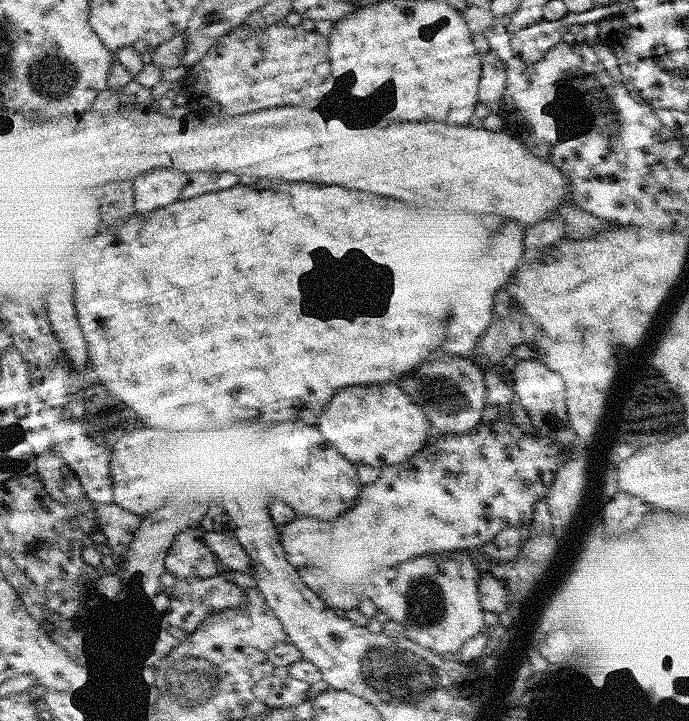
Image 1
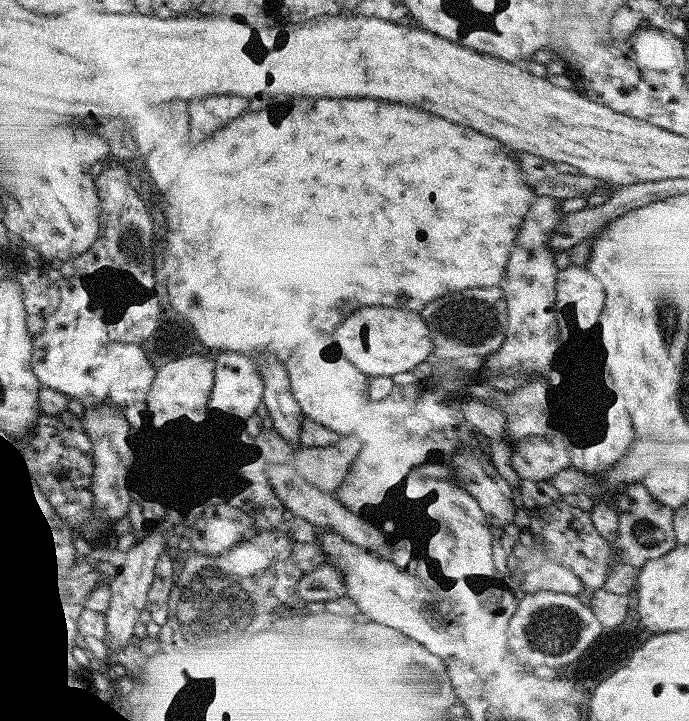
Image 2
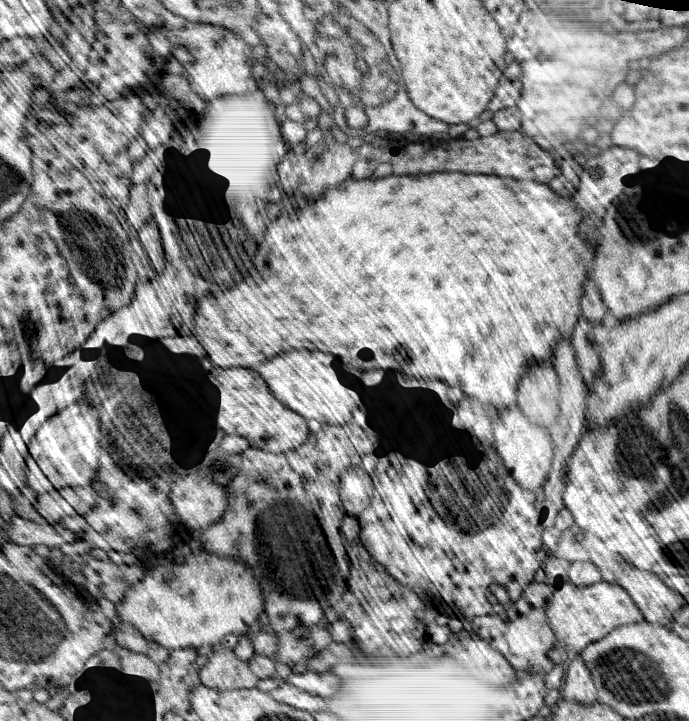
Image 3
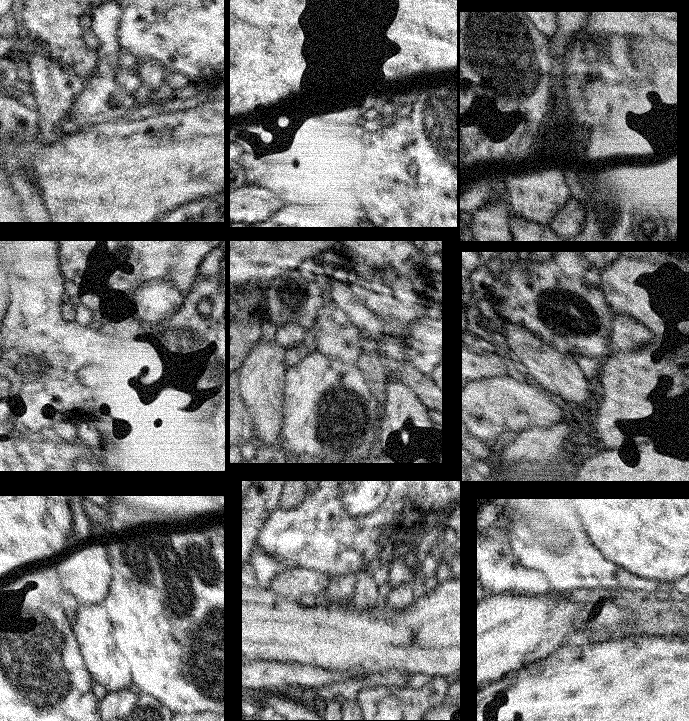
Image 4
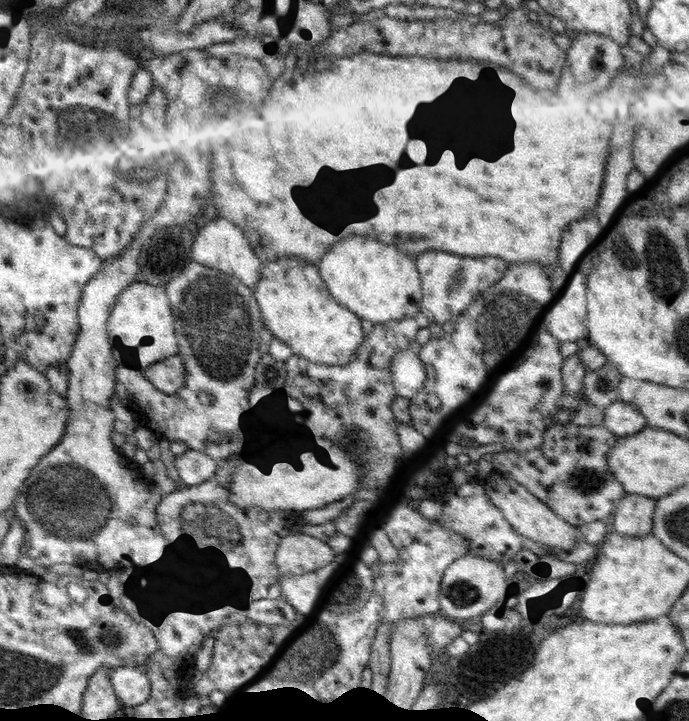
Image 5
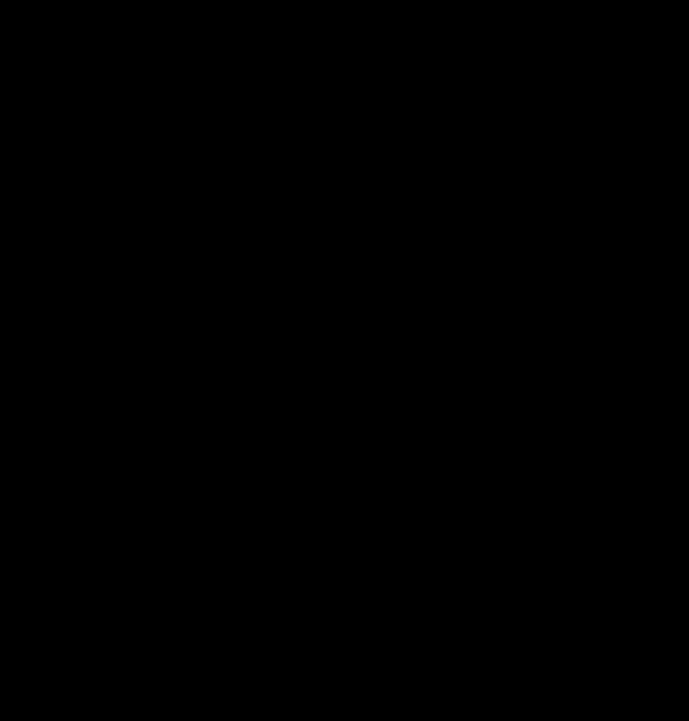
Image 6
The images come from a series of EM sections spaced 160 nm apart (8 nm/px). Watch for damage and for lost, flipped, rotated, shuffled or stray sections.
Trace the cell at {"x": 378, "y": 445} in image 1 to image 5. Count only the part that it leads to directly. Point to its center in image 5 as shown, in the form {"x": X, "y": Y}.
{"x": 382, "y": 284}

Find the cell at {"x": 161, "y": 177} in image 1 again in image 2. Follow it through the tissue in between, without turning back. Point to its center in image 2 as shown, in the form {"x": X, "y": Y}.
{"x": 208, "y": 114}

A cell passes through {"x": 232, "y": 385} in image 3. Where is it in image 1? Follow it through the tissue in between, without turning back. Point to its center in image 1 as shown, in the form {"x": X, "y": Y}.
{"x": 298, "y": 463}

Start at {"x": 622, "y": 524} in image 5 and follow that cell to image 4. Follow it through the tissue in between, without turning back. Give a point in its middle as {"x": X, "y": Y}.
{"x": 626, "y": 333}

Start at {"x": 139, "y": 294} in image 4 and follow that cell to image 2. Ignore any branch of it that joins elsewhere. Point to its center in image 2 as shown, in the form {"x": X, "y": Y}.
{"x": 219, "y": 528}

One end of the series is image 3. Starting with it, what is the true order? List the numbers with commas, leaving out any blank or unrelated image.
3, 5, 4, 2, 1

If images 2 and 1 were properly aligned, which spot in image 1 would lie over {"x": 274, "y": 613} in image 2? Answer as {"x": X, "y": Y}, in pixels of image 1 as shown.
{"x": 253, "y": 673}

